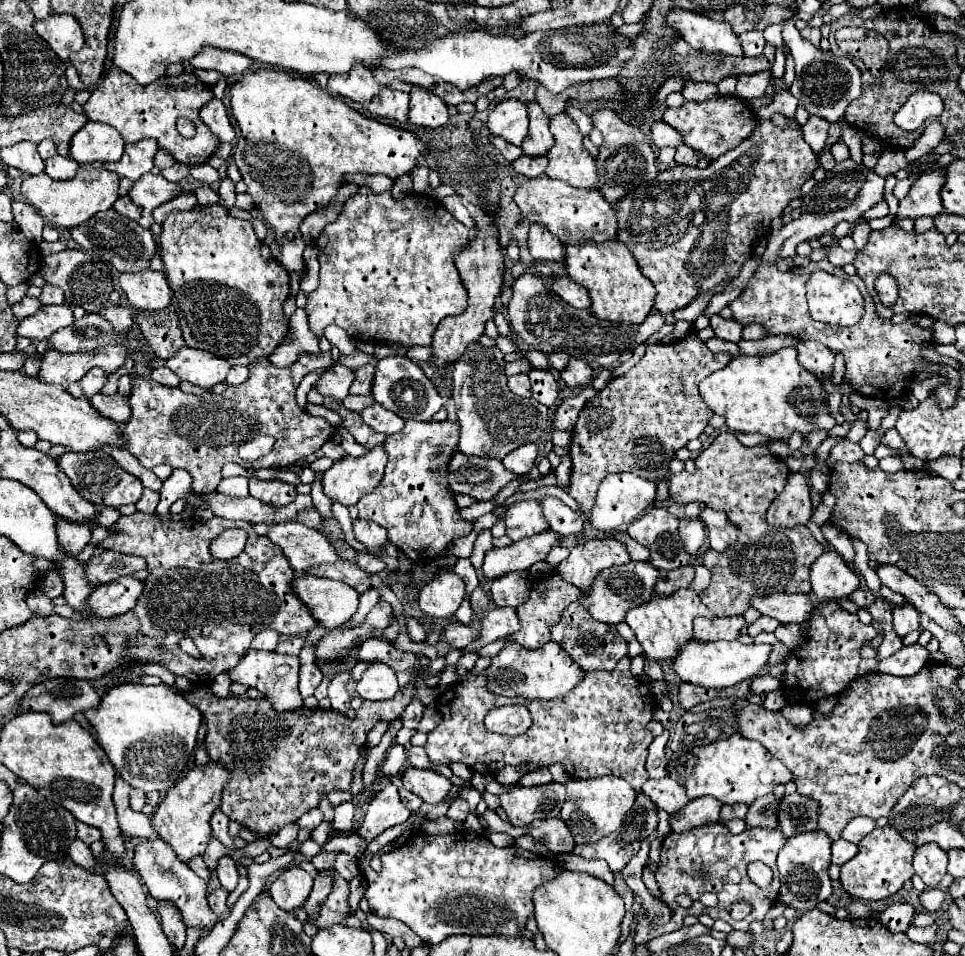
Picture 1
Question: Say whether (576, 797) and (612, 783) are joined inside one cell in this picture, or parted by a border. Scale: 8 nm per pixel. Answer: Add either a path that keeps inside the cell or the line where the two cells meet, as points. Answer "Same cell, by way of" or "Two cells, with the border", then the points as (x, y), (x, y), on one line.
Same cell, by way of (593, 789)

